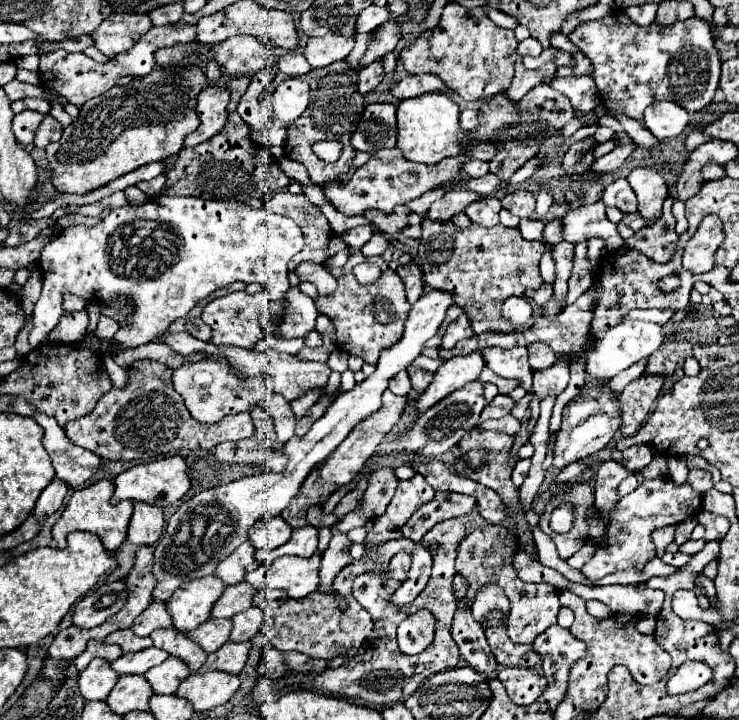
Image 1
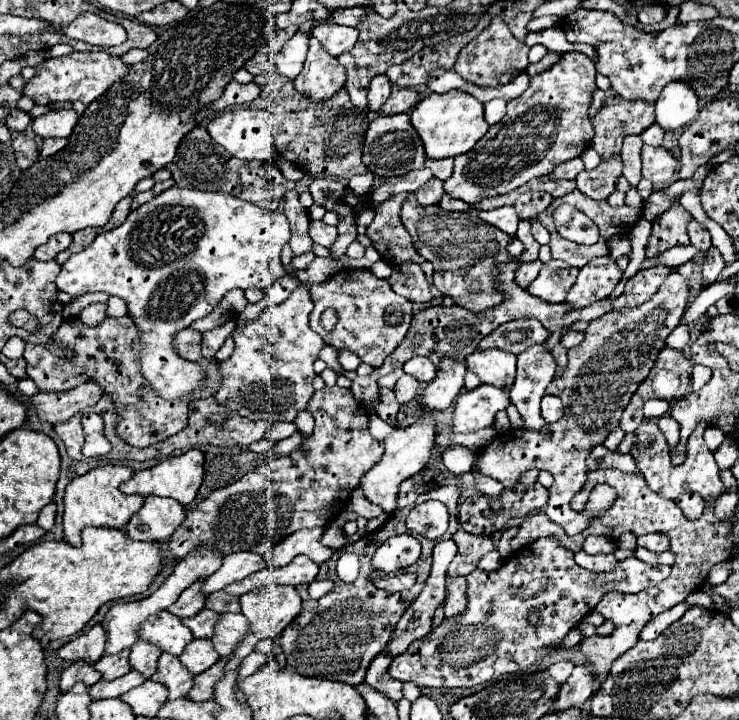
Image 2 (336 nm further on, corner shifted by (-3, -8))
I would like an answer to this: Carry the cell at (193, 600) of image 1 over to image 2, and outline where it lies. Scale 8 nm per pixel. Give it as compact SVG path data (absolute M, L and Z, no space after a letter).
M167 610L147 618L139 626L137 634L141 642L151 642L161 652L169 652L173 656L179 656L185 650L185 646L193 640L191 630L187 630L187 626L183 626L181 620L169 614Z

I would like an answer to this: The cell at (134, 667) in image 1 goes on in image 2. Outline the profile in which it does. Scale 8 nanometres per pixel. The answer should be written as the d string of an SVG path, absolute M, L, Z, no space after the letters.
M131 670L129 674L125 674L125 676L117 678L117 680L111 680L111 682L99 680L97 684L93 684L93 686L89 688L89 696L91 696L93 700L119 698L121 694L129 692L131 688L135 688L135 686L139 686L139 684L143 684L143 682L145 682L145 678L143 678L141 674L135 674L135 672Z

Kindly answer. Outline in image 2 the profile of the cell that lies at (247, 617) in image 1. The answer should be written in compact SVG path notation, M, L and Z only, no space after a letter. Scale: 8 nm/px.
M221 614L215 622L215 634L211 638L215 652L221 658L229 658L245 634L247 618L243 618L243 614Z

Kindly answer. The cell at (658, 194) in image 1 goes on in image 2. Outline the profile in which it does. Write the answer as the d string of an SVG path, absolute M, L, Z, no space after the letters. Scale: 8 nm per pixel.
M643 146L641 160L643 160L643 178L651 180L657 186L667 184L675 174L677 160L663 146Z

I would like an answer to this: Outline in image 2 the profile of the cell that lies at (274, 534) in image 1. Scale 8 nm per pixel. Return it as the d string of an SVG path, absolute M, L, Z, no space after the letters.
M235 552L235 554L227 554L223 558L223 564L217 572L213 572L205 582L201 592L203 594L213 594L217 590L223 590L225 586L243 580L247 576L251 576L257 570L267 568L267 562L261 554L255 552Z

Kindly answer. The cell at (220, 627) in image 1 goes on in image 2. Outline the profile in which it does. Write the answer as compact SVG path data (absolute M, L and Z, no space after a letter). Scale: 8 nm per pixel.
M193 640L191 644L187 644L179 660L191 674L199 674L211 668L219 660L219 656L215 654L211 640Z

